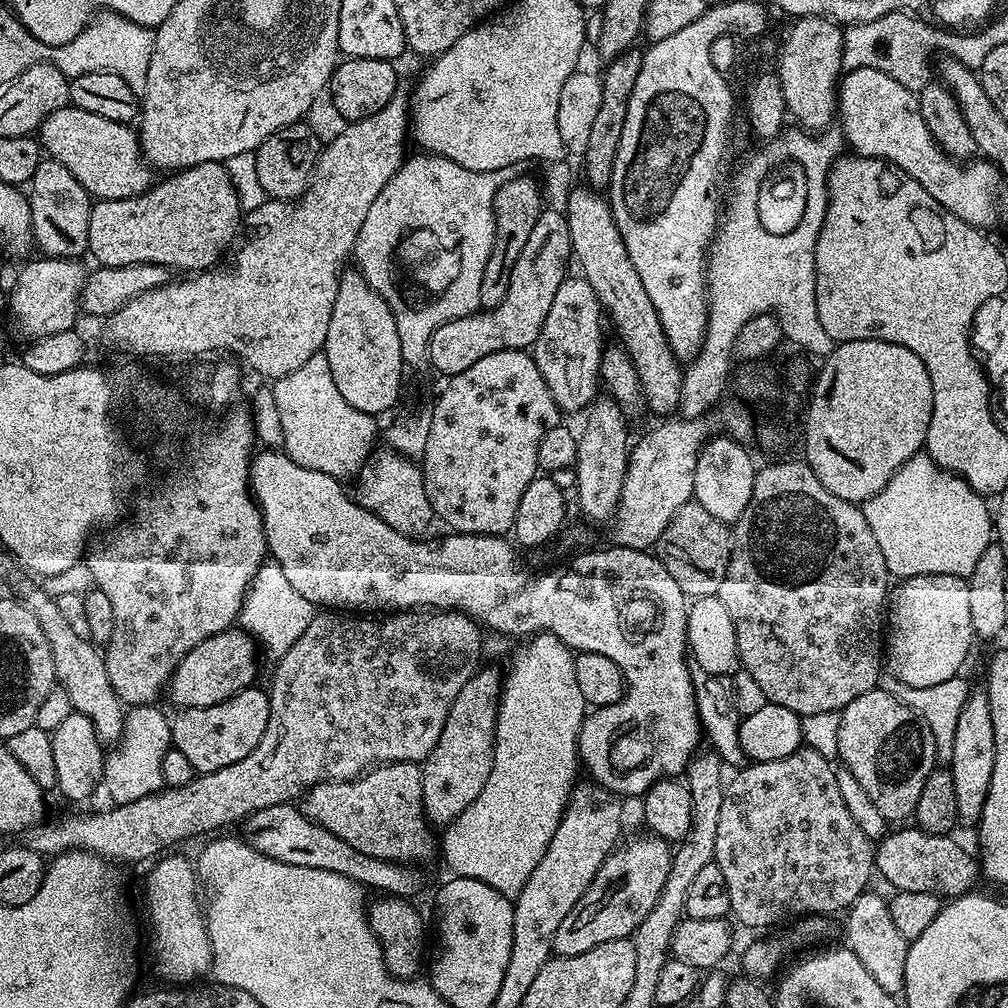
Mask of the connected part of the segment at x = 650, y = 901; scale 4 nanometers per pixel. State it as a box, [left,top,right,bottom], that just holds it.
[552,834,673,956]

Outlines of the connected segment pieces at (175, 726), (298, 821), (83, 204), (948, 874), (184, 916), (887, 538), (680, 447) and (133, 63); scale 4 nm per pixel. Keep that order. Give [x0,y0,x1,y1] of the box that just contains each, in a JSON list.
[[171,686,270,774],[243,803,424,898],[28,158,94,260],[875,826,982,898],[148,854,212,986],[862,454,994,578],[611,418,714,549],[71,10,153,90]]

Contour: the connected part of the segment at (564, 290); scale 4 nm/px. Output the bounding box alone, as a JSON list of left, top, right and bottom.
[530,275,606,413]

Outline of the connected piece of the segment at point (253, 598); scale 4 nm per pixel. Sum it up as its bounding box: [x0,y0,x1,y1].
[238,562,314,658]

